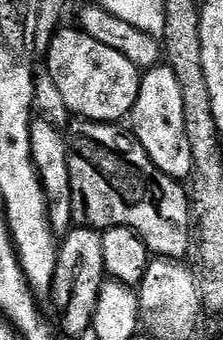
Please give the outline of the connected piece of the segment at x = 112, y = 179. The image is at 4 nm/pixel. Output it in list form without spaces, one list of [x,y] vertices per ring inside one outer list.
[[[85,120],[71,121],[68,127],[68,176],[72,180],[72,212],[74,213],[74,222],[80,226],[90,226],[94,230],[107,230],[108,228],[132,228],[142,237],[144,244],[148,244],[151,255],[157,256],[159,259],[170,259],[181,261],[189,248],[192,248],[192,215],[190,212],[190,196],[183,183],[176,178],[169,178],[164,172],[160,172],[160,168],[156,168],[156,164],[152,164],[152,160],[148,156],[148,152],[144,152],[144,148],[139,144],[138,139],[133,133],[122,131],[121,125],[112,122],[88,122]]]

